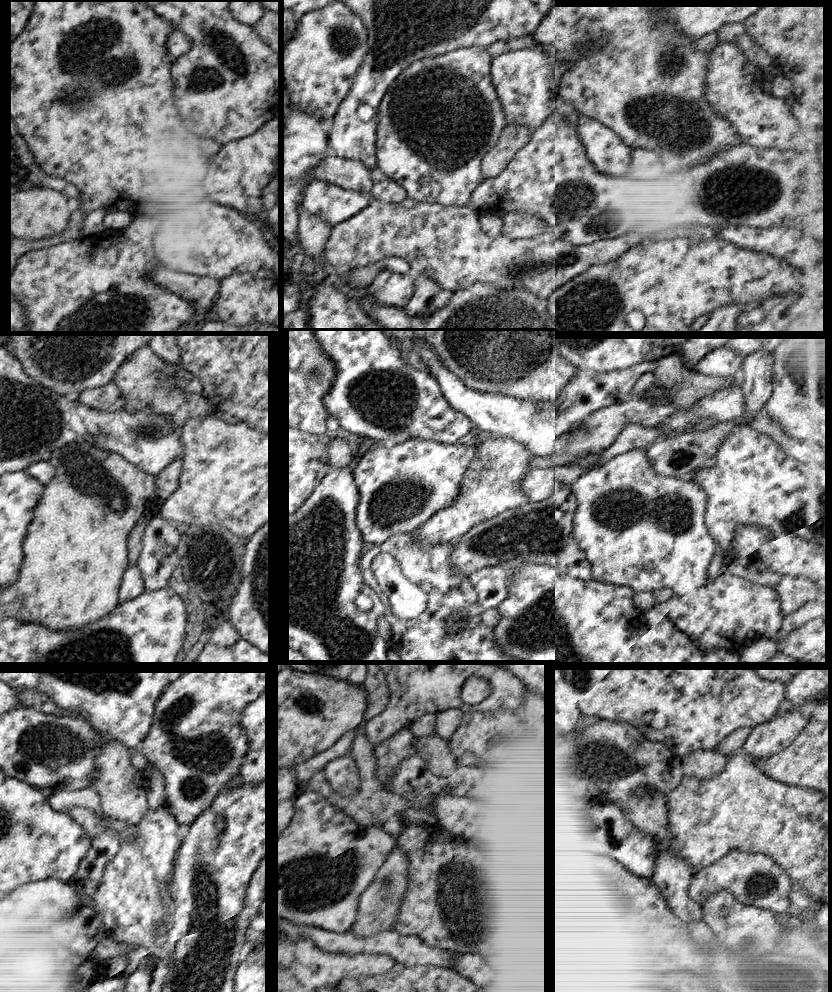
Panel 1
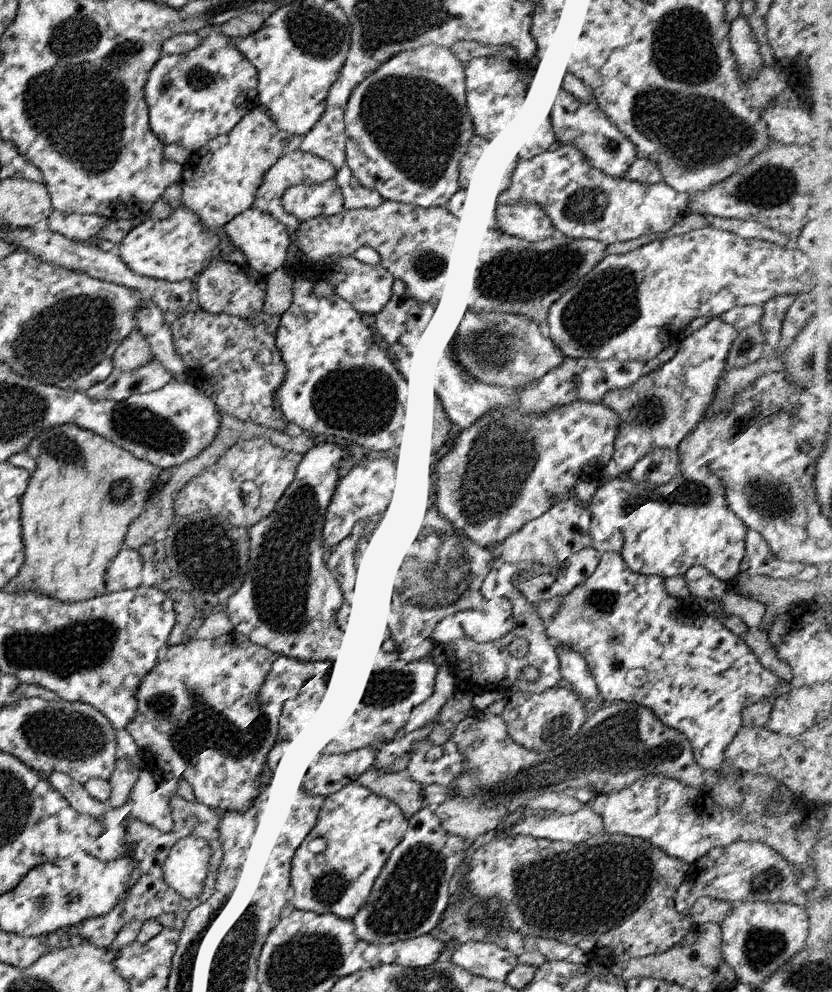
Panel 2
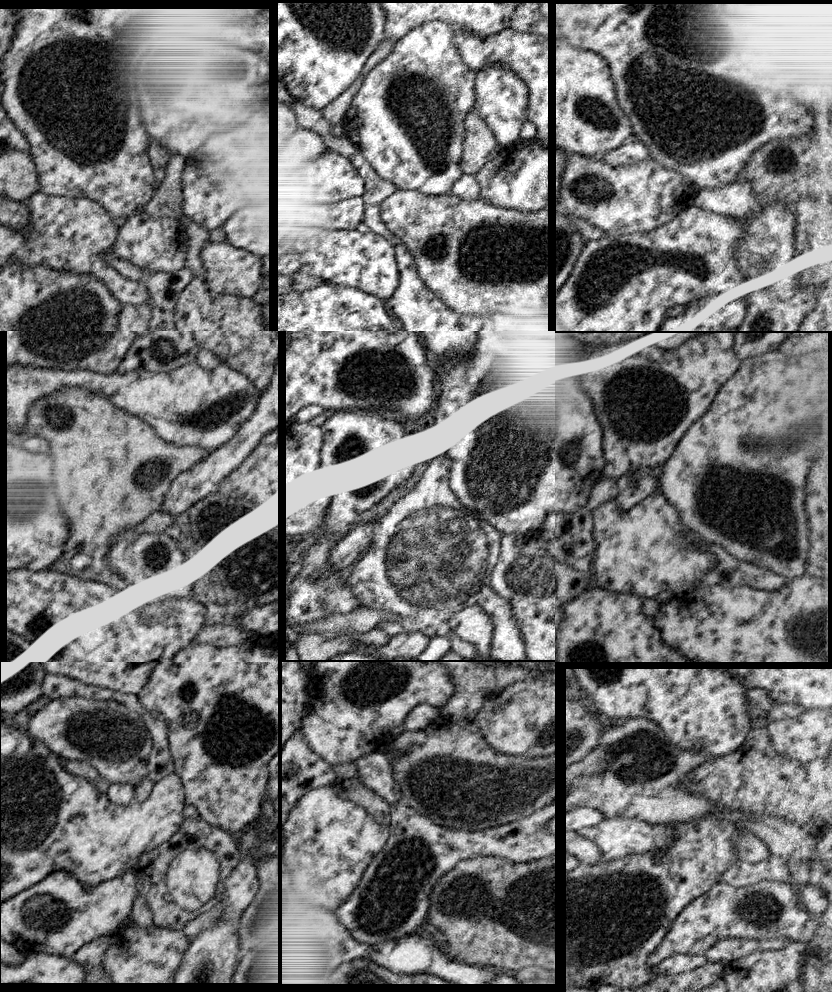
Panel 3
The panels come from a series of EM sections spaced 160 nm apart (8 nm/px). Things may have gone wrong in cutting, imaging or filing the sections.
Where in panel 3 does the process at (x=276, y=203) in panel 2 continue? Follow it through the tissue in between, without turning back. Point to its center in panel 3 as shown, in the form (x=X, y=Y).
(x=303, y=145)

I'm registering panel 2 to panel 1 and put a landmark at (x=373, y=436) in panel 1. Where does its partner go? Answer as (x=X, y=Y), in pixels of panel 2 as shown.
(x=347, y=436)

